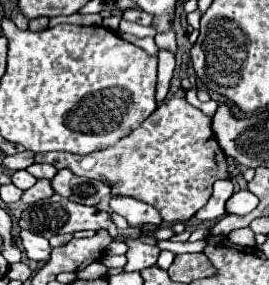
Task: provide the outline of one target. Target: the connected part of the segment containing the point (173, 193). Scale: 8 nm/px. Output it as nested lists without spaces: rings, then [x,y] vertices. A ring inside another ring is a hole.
[[[169,96],[139,128],[135,128],[129,136],[121,138],[117,144],[91,152],[89,156],[77,156],[69,152],[47,152],[35,154],[35,162],[53,164],[55,168],[69,168],[77,176],[87,176],[93,180],[101,180],[111,188],[111,196],[131,196],[141,202],[155,206],[165,222],[187,222],[193,214],[205,206],[213,192],[215,180],[227,180],[227,156],[221,152],[221,146],[215,140],[211,130],[211,116],[203,114],[199,108],[191,106],[185,96]]]

